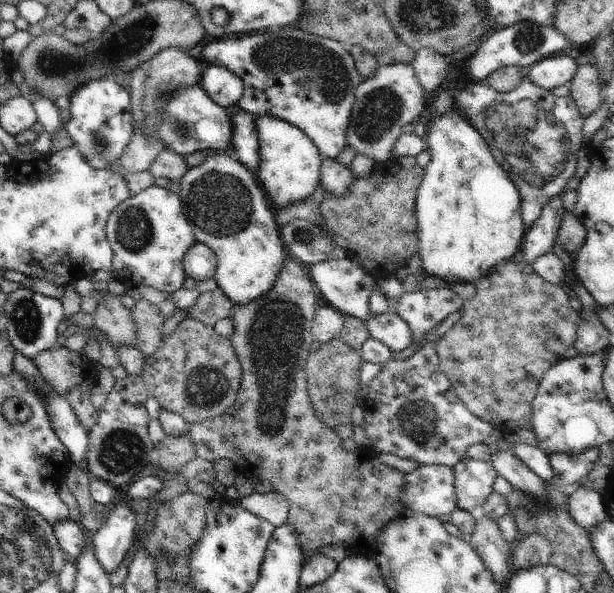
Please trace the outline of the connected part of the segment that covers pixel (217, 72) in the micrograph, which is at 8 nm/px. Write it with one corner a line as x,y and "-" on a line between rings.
208,66
203,71
199,83
216,104
231,113
244,90
242,79
221,66

